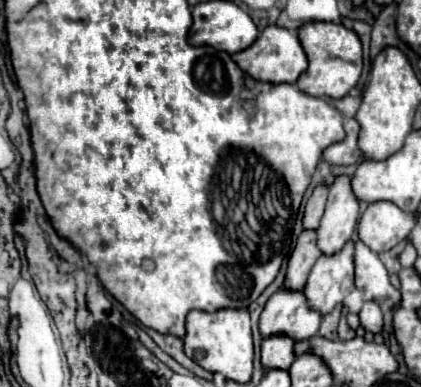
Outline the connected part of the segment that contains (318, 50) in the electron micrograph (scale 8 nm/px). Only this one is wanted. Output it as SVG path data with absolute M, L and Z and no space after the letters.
M306 23L298 29L300 43L308 55L308 69L296 81L296 87L312 97L340 99L356 87L362 73L362 45L354 31L338 23Z

